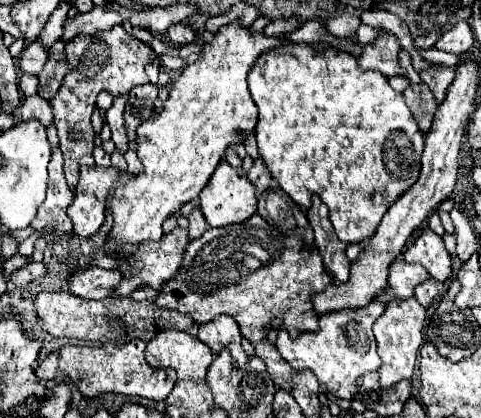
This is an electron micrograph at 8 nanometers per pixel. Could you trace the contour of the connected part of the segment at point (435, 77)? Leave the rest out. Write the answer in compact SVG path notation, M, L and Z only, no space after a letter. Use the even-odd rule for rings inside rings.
M439 65L435 69L425 69L419 75L421 75L421 81L431 87L431 91L435 93L435 99L441 103L447 93L447 87L451 85L451 81L455 77L455 69L447 67L447 65Z

